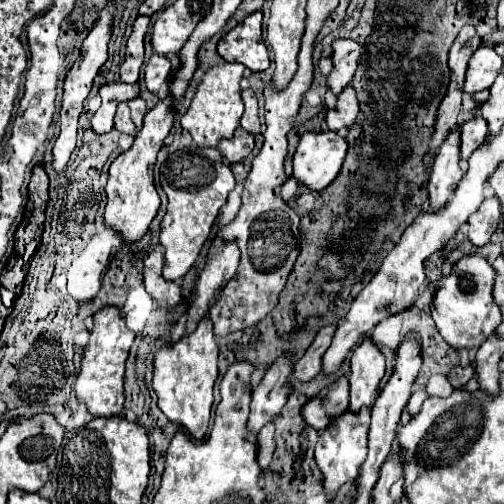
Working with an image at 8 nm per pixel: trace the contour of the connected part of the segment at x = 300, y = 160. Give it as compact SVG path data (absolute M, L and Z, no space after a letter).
M306 132L300 138L300 144L292 158L294 178L298 178L310 190L324 190L340 174L346 154L348 154L348 142L346 138L340 138L336 132Z

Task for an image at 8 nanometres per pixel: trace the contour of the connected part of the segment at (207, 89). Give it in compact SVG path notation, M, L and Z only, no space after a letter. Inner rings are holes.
M228 62L216 64L204 74L202 82L196 88L196 96L192 98L190 108L180 118L182 128L186 128L192 134L198 146L216 146L220 138L230 138L234 130L240 126L240 118L244 112L242 88L240 88L242 76L244 76L244 66Z

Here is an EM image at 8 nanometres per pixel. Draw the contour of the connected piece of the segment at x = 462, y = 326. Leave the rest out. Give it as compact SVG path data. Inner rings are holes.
M470 254L460 258L452 272L436 282L438 290L432 302L432 318L438 326L440 336L456 350L478 348L502 322L498 304L494 302L492 288L496 280L496 270L480 254Z

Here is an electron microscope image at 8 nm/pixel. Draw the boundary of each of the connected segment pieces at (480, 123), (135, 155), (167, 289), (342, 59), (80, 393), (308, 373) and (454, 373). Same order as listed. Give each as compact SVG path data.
M472 118L460 126L460 160L466 162L470 154L484 142L488 130L484 118Z
M166 96L154 106L146 118L144 126L136 132L136 140L130 150L122 152L112 164L110 164L110 176L106 184L106 196L108 204L104 210L104 222L108 228L112 228L116 234L120 234L124 246L134 246L150 228L150 222L154 220L158 208L160 208L160 196L156 192L156 184L152 178L152 168L156 162L156 156L162 148L164 138L168 136L172 124L174 124L174 112L168 110L172 104L172 98Z
M152 252L144 258L144 286L156 302L166 306L176 306L180 302L180 286L162 276L164 258L160 252Z
M344 38L334 40L332 46L334 46L334 52L332 52L334 70L328 76L328 88L334 94L340 94L354 78L354 72L358 68L358 60L362 54L362 46L356 40L344 40Z
M110 306L94 314L94 328L90 340L84 348L82 368L76 378L78 402L86 404L92 418L114 418L124 410L124 362L128 358L130 346L134 342L134 332L126 328L124 318L118 308Z
M336 324L324 326L324 328L318 332L318 336L314 338L314 342L312 342L312 344L308 346L308 350L304 352L304 356L296 360L292 380L296 380L296 382L306 382L306 380L312 380L316 374L322 372L322 356L324 356L324 352L330 348L332 338L334 338L334 332L336 332Z
M456 366L454 370L450 370L450 374L448 374L448 380L450 380L450 384L454 386L454 388L462 388L470 378L474 376L474 368L472 366Z

